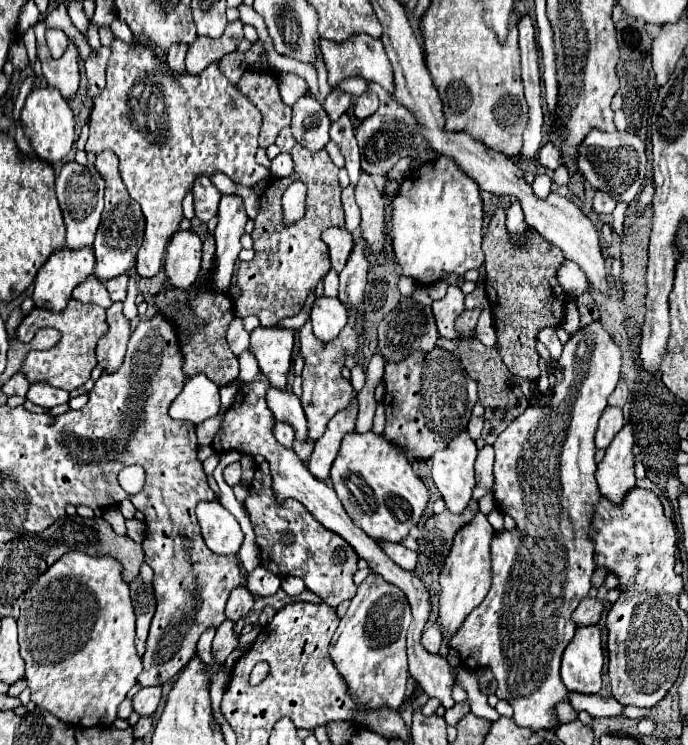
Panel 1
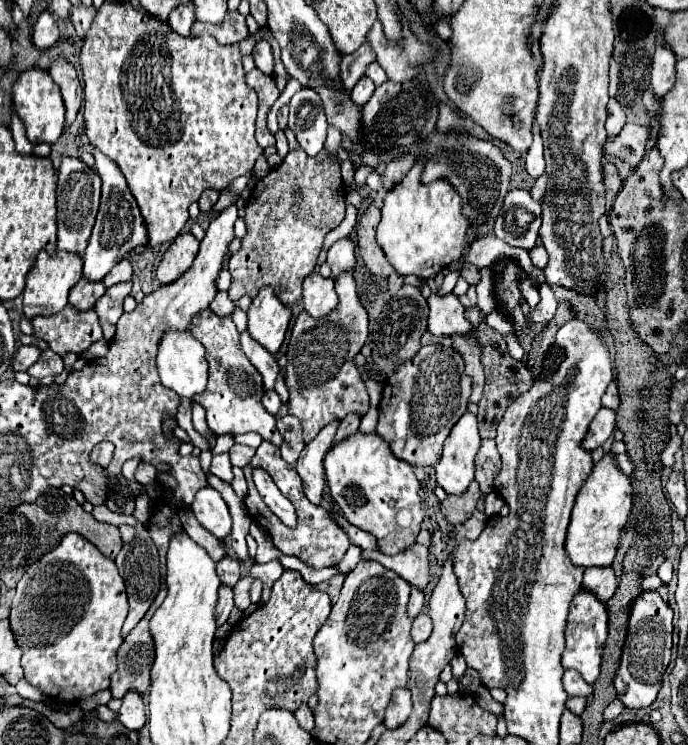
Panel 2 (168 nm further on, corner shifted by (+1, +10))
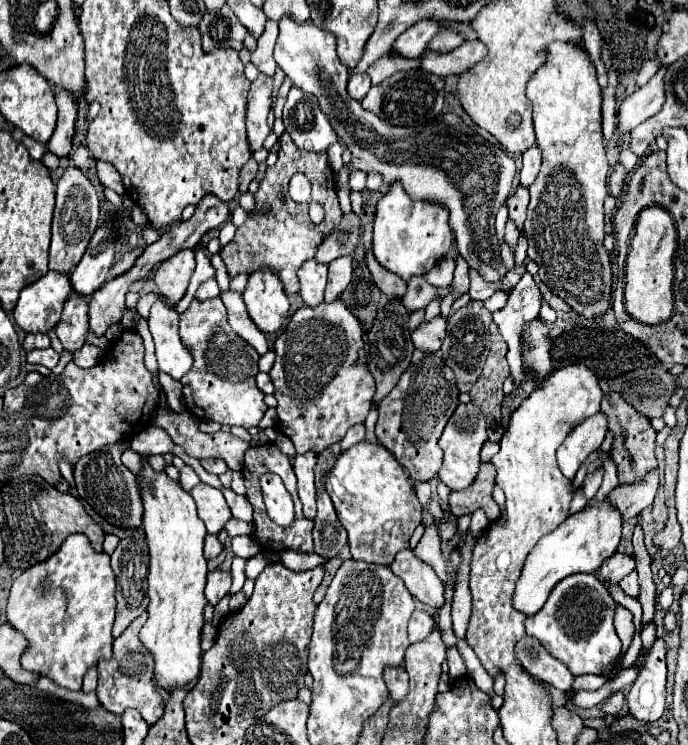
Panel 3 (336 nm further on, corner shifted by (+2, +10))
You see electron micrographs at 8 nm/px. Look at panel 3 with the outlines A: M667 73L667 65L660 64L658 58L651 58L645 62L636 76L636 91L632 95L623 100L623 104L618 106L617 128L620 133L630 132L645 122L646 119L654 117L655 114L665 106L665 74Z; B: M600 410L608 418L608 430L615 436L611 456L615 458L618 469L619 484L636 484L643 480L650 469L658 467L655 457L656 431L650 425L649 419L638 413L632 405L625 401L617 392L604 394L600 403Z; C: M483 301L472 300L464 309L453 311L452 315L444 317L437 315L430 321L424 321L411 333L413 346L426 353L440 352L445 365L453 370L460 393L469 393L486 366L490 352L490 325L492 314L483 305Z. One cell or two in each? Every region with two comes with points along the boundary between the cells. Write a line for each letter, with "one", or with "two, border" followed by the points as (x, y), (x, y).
A: two, border (660, 64), (648, 80), (640, 87), (637, 87)
B: one
C: two, border (448, 317), (446, 334), (442, 340), (440, 351)

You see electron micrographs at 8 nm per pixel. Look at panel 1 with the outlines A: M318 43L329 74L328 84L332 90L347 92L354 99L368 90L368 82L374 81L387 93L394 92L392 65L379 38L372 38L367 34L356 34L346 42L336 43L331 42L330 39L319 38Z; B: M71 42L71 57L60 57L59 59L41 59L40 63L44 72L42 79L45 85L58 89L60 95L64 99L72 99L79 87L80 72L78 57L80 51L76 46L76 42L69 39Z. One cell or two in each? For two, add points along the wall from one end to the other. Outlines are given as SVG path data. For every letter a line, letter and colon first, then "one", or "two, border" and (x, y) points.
A: two, border (367, 82), (362, 77), (350, 76), (343, 78), (332, 88)
B: one

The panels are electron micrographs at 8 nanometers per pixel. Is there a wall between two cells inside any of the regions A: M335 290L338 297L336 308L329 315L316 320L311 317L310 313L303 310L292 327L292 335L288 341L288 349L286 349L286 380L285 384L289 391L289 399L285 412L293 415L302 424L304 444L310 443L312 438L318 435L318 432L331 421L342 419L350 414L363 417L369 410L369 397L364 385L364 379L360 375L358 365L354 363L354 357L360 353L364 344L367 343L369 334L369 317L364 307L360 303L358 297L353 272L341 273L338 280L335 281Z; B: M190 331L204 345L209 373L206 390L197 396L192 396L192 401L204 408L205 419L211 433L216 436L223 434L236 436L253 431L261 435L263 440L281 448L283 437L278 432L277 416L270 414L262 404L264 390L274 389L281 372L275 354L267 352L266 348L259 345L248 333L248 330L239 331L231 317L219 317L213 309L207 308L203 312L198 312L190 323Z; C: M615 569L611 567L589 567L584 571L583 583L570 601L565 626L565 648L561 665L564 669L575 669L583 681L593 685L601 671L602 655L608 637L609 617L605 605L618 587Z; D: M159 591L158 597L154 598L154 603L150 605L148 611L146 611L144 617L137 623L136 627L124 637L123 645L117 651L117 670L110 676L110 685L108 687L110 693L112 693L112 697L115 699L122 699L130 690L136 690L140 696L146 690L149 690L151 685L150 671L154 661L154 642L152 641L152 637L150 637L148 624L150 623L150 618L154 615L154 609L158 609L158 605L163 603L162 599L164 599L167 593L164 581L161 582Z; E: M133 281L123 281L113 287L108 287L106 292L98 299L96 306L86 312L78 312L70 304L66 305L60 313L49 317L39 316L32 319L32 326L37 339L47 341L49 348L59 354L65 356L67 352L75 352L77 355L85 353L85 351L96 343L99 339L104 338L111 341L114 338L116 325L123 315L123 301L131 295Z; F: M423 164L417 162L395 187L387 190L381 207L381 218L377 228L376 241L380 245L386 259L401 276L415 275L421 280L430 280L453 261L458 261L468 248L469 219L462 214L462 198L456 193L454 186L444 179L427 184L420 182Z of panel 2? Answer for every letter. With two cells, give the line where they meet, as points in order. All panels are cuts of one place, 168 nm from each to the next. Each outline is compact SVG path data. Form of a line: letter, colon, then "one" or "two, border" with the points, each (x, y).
A: one
B: two, border (240, 331), (238, 333), (239, 347), (261, 375), (262, 385), (265, 388)
C: two, border (582, 587), (589, 589), (604, 603)
D: one
E: two, border (93, 307), (98, 317), (103, 337)
F: one

